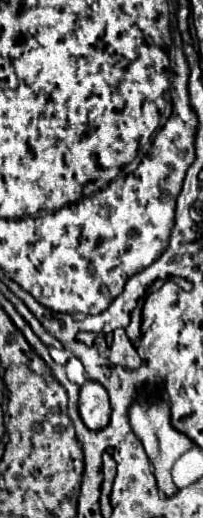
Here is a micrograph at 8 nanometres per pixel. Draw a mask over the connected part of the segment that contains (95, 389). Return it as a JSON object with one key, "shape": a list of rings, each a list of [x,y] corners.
{"shape":[[[86,381],[86,385],[80,389],[78,409],[84,425],[92,431],[104,429],[110,423],[110,401],[100,383]]]}

